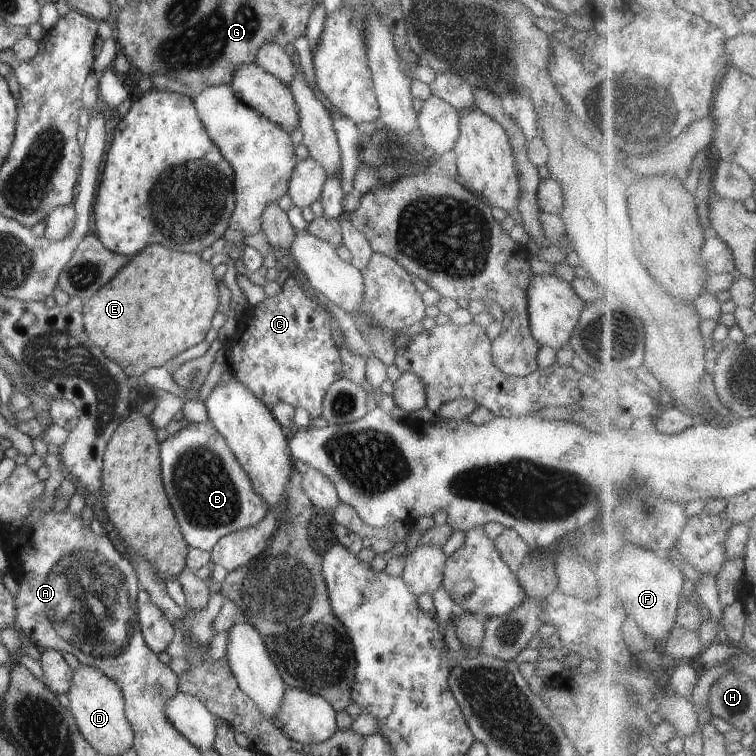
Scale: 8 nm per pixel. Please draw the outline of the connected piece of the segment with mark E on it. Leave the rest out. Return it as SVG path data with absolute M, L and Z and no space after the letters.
M151 244L131 257L79 311L90 342L136 382L145 370L167 367L178 354L206 338L220 304L218 298L214 268L201 255Z

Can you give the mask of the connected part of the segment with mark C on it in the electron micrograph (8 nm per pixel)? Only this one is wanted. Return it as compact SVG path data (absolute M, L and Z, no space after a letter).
M286 274L281 288L282 292L278 296L266 297L254 308L248 306L244 310L237 324L238 333L234 338L228 338L223 347L230 352L230 371L238 382L252 390L252 394L255 394L268 410L272 410L278 402L286 402L295 409L304 408L311 419L322 417L322 402L327 390L344 374L344 364L340 360L339 348L331 332L331 313L314 302L292 276Z

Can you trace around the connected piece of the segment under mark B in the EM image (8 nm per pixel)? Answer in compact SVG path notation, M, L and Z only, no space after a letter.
M210 422L188 423L160 444L160 474L189 547L210 552L223 536L258 524L270 506L252 490L226 439Z

